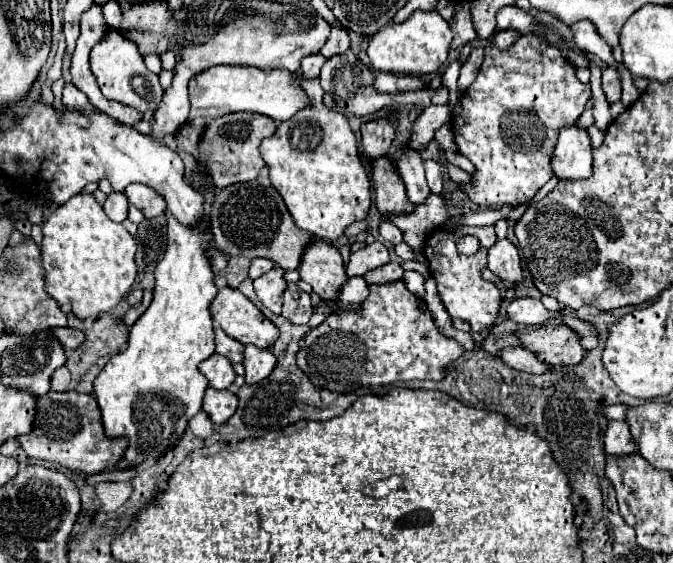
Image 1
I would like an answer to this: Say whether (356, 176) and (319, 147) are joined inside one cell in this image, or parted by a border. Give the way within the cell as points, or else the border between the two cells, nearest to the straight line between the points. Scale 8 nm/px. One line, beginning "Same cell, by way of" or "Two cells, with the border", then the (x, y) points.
Same cell, by way of (334, 168)

